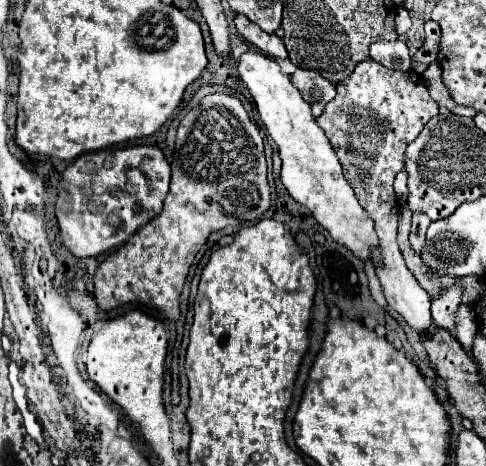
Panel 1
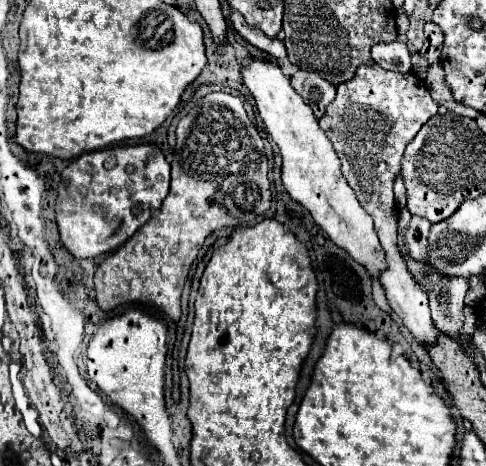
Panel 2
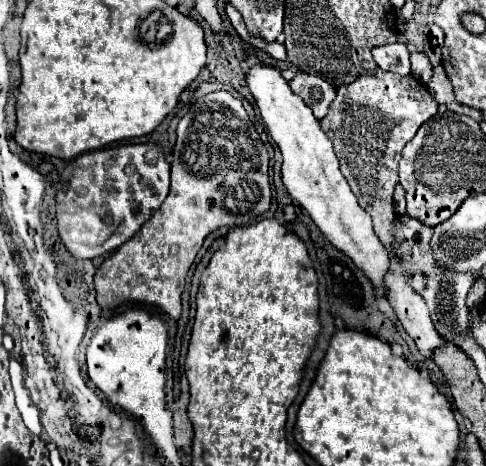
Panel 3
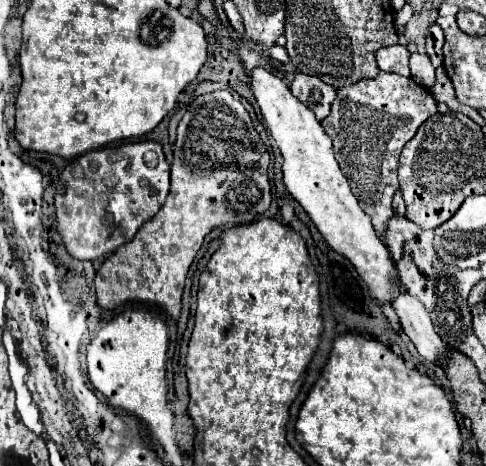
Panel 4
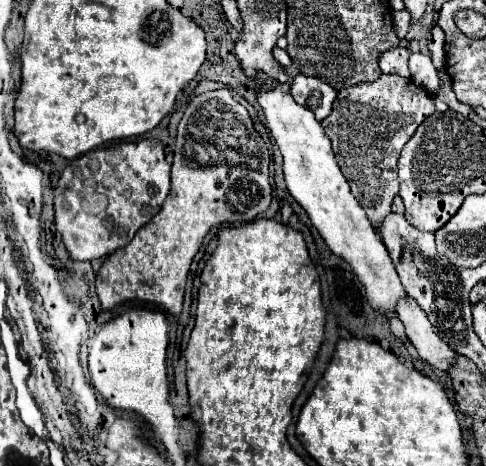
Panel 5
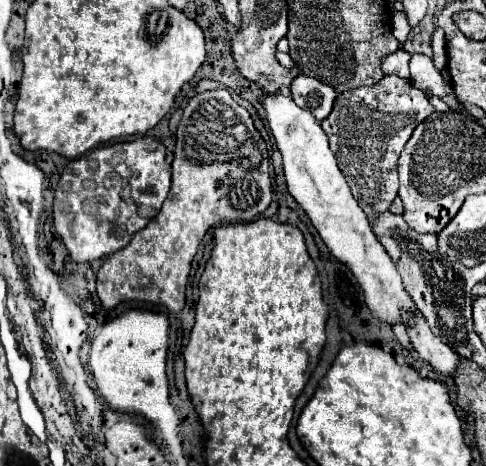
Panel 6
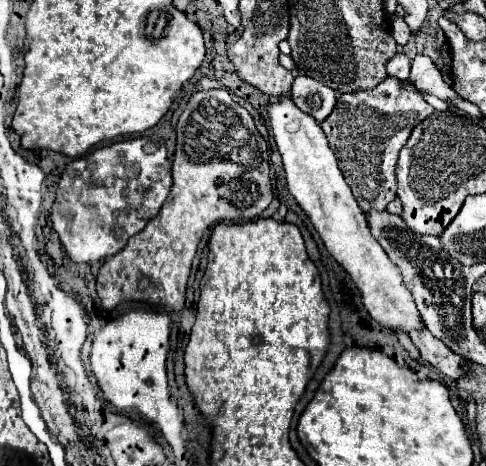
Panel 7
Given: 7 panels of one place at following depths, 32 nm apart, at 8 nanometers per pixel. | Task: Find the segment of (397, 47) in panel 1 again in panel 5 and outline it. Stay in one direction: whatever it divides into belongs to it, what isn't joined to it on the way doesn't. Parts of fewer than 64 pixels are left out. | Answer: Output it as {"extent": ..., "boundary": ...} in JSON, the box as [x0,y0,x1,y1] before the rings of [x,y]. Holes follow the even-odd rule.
{"extent":[380,46,410,78],"boundary":[[[402,46],[394,48],[394,50],[388,50],[380,56],[380,68],[384,74],[398,74],[398,76],[404,76],[404,78],[410,78],[410,72],[408,72],[408,56],[410,52]]]}

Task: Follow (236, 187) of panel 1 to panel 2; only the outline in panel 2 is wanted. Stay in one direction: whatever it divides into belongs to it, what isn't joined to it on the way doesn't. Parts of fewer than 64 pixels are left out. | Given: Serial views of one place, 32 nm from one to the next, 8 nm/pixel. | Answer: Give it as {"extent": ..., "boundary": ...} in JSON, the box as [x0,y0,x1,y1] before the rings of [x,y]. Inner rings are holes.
{"extent":[96,92,270,320],"boundary":[[[214,92],[200,98],[178,122],[176,136],[170,194],[160,212],[96,270],[96,302],[102,310],[112,310],[126,302],[142,302],[154,304],[172,320],[178,320],[180,294],[206,236],[224,226],[250,226],[270,208],[264,142],[238,96]]]}

